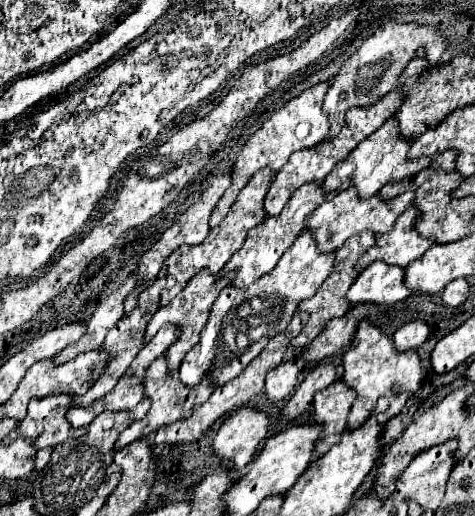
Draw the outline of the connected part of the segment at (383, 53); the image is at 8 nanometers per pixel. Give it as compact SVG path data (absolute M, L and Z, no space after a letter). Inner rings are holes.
M387 22L381 30L377 30L371 38L367 38L357 52L353 52L347 62L341 66L339 74L331 80L329 90L323 100L323 108L329 118L329 138L337 136L343 122L345 112L351 108L365 108L379 102L387 92L391 92L397 84L397 76L405 68L405 64L413 58L417 48L425 48L425 58L429 64L437 64L441 54L447 50L443 36L437 32L437 26L421 26L421 24L397 24Z

